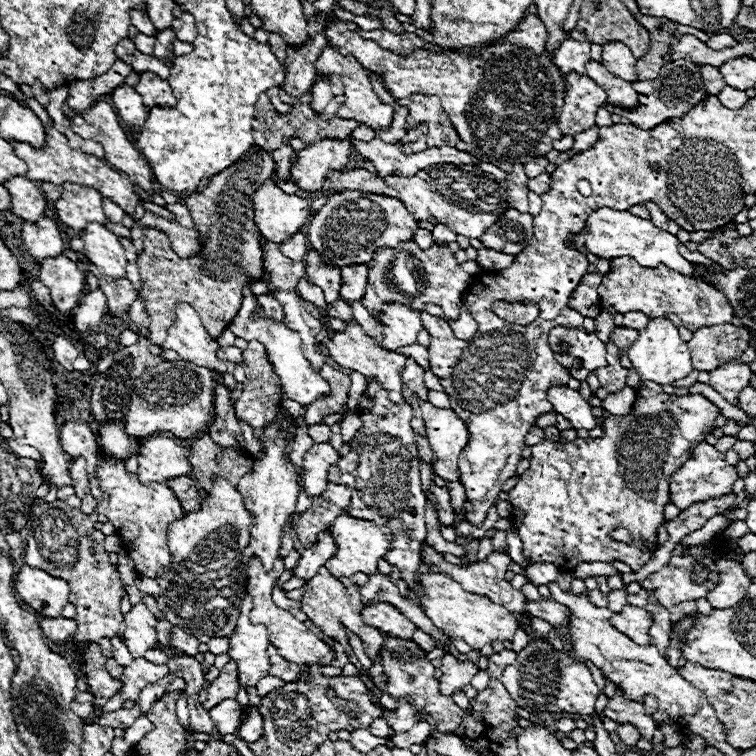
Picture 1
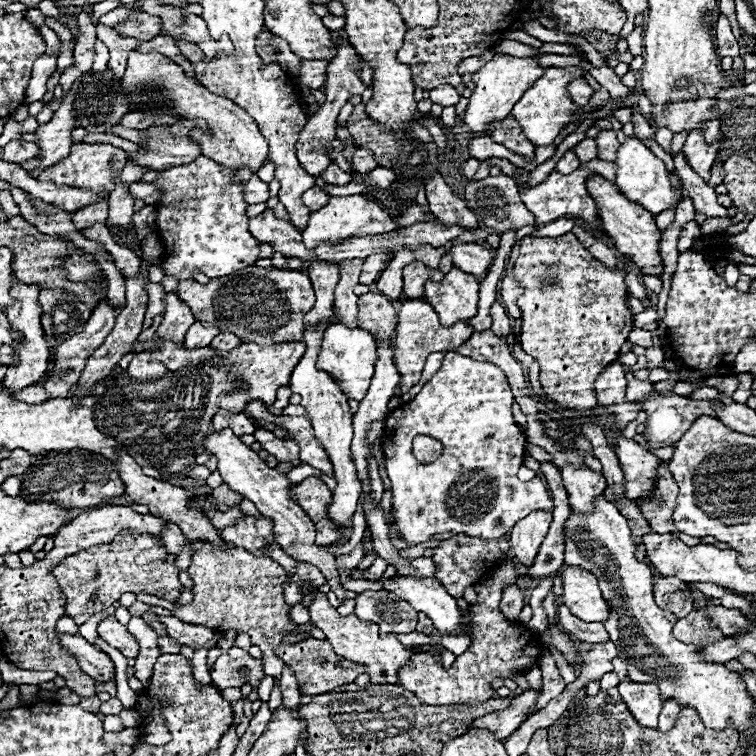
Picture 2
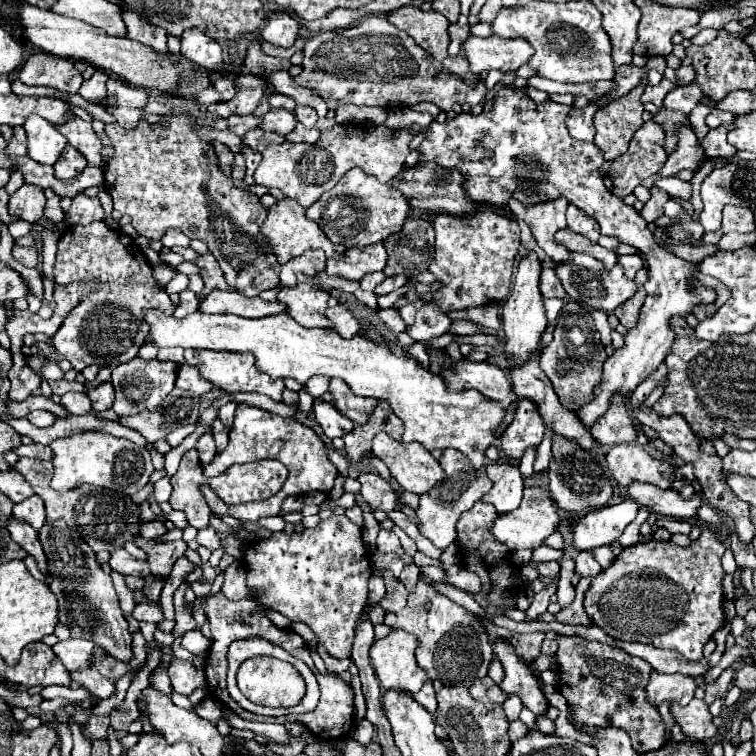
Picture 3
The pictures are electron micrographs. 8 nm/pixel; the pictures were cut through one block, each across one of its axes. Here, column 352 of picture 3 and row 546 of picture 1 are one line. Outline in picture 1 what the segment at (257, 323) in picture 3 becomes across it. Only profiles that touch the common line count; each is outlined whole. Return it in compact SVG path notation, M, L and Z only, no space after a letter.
M342 514L334 520L334 538L336 538L336 546L338 552L334 554L334 558L330 558L324 566L328 568L328 572L338 578L338 576L350 576L356 572L364 572L364 574L376 574L378 572L378 560L386 556L386 552L390 552L392 548L392 534L390 528L384 524L374 524L368 520L360 520L348 514Z

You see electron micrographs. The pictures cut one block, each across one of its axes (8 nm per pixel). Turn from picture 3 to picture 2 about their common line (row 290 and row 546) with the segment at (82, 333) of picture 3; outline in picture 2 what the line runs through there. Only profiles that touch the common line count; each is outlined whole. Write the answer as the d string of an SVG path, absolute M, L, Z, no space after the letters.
M122 532L110 544L98 544L64 558L52 574L66 594L66 616L70 616L80 626L96 612L118 602L124 592L150 594L168 602L178 600L182 584L178 580L176 560L168 564L166 558L168 550L158 538L132 532Z

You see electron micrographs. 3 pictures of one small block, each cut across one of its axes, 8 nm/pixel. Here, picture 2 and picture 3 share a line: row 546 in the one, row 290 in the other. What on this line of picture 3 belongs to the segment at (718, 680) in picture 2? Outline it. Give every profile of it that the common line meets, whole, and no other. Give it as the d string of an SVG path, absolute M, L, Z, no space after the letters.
M574 254L574 262L570 262L570 266L558 266L556 274L572 300L582 302L594 310L602 310L606 314L612 314L616 306L624 304L636 292L636 282L624 274L624 268L620 264L616 264L612 270L606 270L602 262L586 254Z

